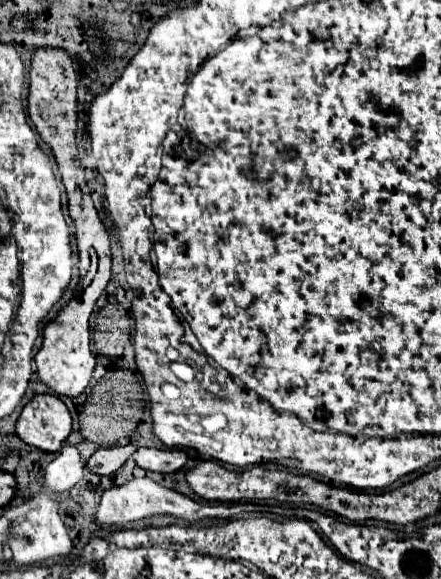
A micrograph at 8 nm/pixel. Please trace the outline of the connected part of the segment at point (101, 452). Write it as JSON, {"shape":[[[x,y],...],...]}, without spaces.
{"shape":[[[126,445],[126,447],[108,447],[108,449],[98,449],[90,461],[88,461],[88,469],[98,473],[98,475],[108,475],[112,477],[124,463],[128,457],[132,457],[136,451],[134,445]]]}

